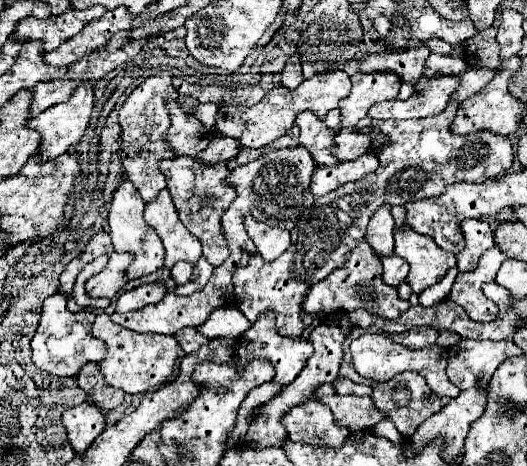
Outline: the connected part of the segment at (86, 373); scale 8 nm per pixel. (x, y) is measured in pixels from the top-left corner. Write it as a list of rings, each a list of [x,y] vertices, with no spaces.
[[[85,363],[77,375],[77,385],[91,397],[91,401],[101,409],[101,411],[109,411],[115,409],[117,405],[123,403],[125,393],[119,389],[109,387],[103,381],[103,375],[97,367],[97,363]]]

